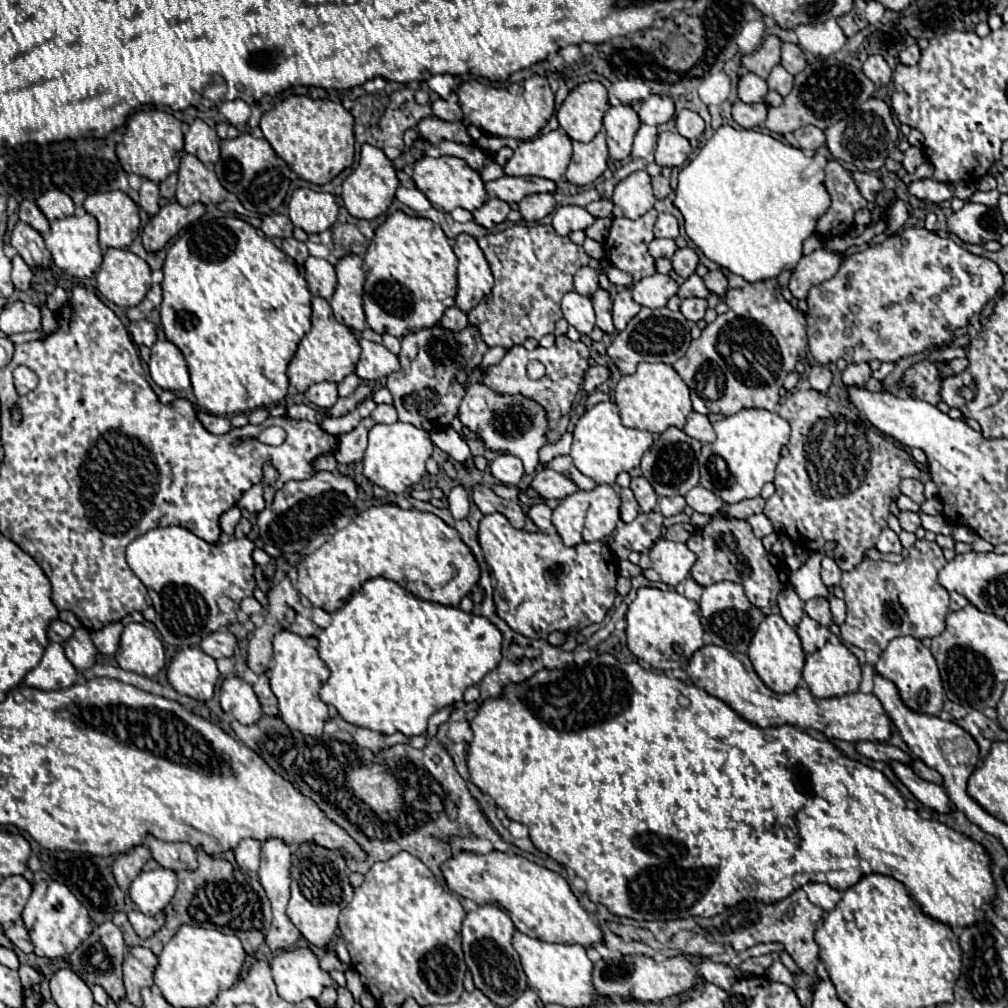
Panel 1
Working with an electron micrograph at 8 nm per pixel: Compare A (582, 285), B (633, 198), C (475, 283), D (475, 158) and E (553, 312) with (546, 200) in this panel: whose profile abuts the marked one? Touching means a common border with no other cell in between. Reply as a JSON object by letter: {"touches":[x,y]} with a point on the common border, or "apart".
{"A":"apart","B":"apart","C":"apart","D":"apart","E":{"touches":[529,224]}}

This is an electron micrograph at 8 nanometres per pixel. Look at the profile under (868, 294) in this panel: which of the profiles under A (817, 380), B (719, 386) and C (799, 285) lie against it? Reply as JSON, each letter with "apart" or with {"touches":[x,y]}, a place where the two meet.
{"A":{"touches":[821,364]},"B":{"touches":[806,333]},"C":{"touches":[825,280]}}

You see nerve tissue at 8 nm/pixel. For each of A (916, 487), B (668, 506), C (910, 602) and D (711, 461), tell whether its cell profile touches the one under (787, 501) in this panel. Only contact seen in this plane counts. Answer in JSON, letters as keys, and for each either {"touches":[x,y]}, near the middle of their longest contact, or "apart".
{"A":{"touches":[907,478]},"B":"apart","C":{"touches":[856,566]},"D":{"touches":[788,423]}}

